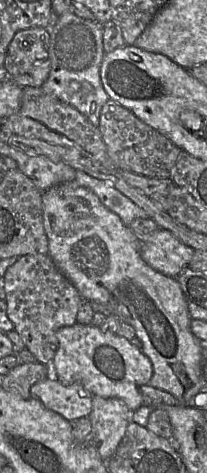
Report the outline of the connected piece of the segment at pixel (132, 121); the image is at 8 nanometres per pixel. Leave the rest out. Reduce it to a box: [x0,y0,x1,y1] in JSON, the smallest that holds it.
[98,99,181,180]

